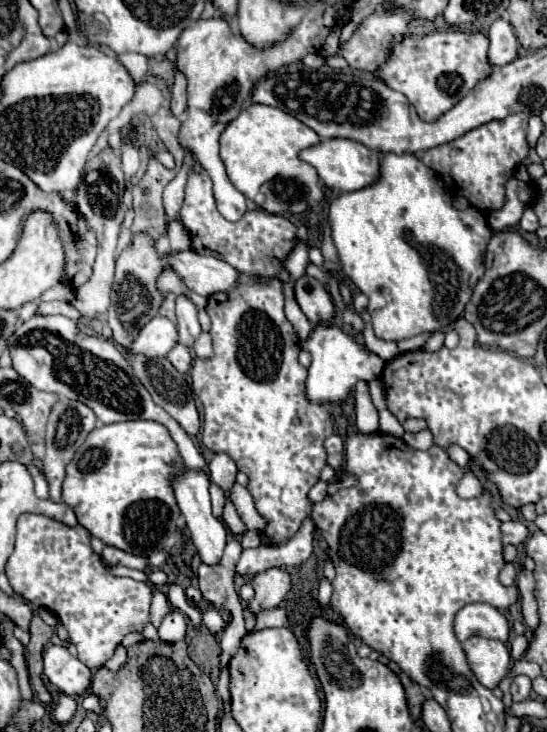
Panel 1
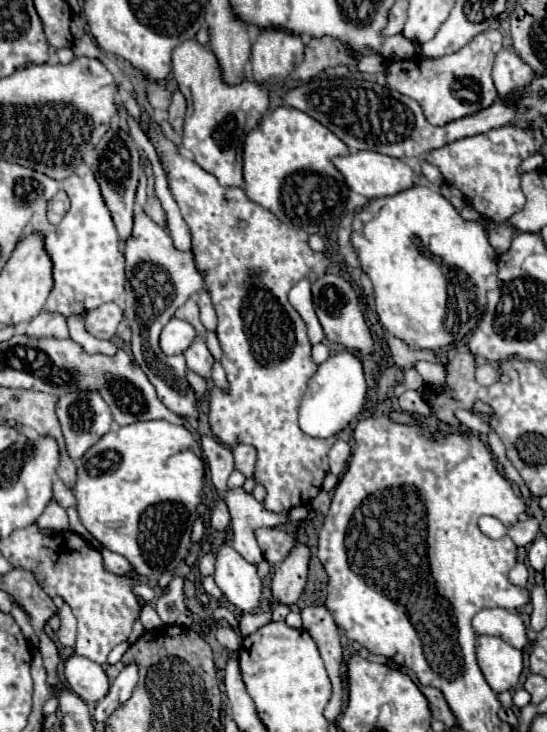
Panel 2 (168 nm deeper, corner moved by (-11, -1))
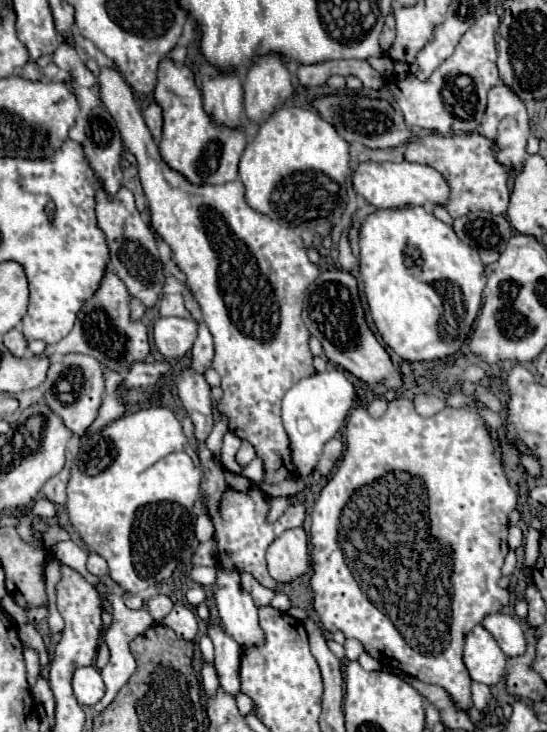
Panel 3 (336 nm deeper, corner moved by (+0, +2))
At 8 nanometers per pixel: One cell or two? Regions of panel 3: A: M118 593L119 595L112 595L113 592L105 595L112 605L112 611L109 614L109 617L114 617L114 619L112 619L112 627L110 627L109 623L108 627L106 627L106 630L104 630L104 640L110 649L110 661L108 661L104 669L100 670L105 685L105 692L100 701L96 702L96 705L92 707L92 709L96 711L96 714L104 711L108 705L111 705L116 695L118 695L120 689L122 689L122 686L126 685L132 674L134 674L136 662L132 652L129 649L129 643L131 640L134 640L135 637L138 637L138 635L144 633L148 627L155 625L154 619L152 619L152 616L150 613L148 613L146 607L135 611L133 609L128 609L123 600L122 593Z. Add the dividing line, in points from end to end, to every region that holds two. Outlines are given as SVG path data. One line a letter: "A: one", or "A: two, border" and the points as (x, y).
A: one

